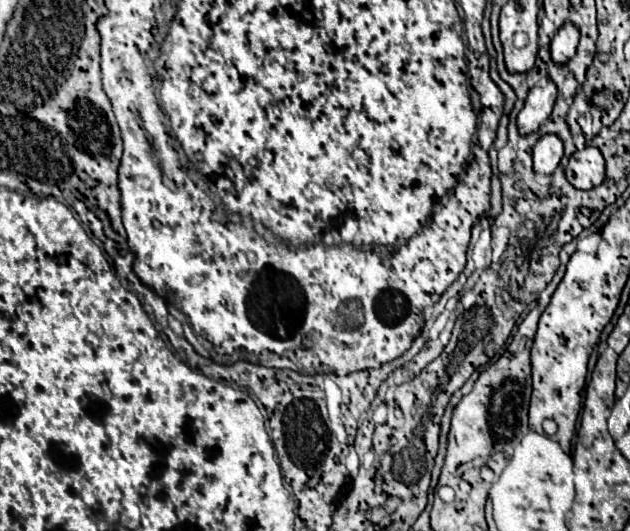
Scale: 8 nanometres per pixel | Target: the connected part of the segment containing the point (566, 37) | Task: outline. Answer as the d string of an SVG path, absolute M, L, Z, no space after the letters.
M565 24L555 38L551 40L551 58L557 66L565 66L577 50L577 42L579 42L579 32L573 24Z

